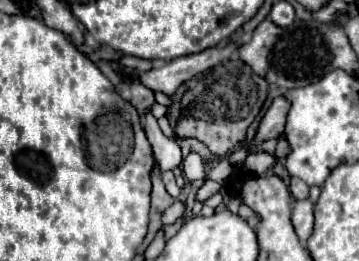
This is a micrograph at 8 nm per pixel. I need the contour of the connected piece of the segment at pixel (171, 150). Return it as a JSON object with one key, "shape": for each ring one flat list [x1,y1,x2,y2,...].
{"shape":[[146,111,146,113,142,115,142,121,144,121,146,137,150,139,150,145,152,145,152,149,154,149,154,157,156,157,156,161,158,161,162,172,179,167,183,155,177,142,168,139,168,137,160,131,156,117,154,117,150,111]]}

